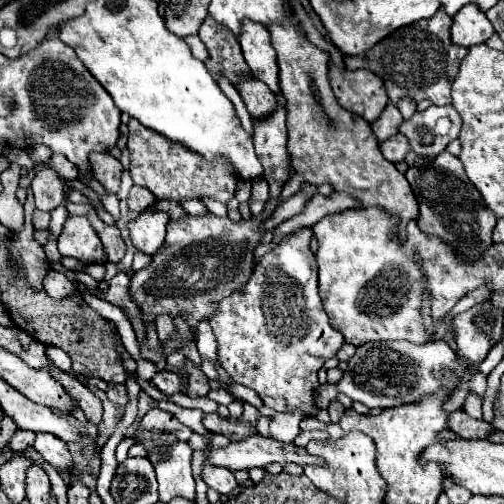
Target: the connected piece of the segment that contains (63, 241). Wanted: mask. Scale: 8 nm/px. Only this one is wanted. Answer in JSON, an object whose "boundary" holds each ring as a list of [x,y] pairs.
{"boundary":[[[69,216],[59,236],[61,256],[77,258],[83,264],[105,264],[101,240],[85,216]]]}

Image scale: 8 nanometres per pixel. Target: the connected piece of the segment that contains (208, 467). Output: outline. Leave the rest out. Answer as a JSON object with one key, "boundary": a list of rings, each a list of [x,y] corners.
{"boundary":[[[209,462],[203,464],[201,478],[209,488],[213,488],[221,494],[231,494],[231,490],[237,488],[237,482],[235,482],[235,476],[231,470],[221,470],[219,466],[213,466]]]}

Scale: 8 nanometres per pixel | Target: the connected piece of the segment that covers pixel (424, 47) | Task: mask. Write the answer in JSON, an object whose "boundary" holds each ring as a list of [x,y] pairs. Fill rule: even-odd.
{"boundary":[[[439,8],[433,18],[419,20],[395,30],[391,36],[375,44],[369,52],[361,56],[347,56],[345,66],[349,70],[367,68],[377,74],[385,82],[389,100],[393,104],[397,104],[401,98],[411,98],[415,102],[427,98],[437,106],[451,104],[451,84],[459,72],[461,60],[469,50],[451,42],[449,28],[451,16],[447,16],[445,10]]]}

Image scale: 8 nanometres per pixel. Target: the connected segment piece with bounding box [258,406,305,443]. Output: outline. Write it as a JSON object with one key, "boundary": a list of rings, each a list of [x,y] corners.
{"boundary":[[[263,406],[258,409],[261,416],[273,416],[271,420],[271,436],[275,440],[283,440],[283,442],[290,443],[295,440],[295,436],[299,434],[299,422],[305,416],[303,412],[295,410],[295,412],[287,412],[287,414],[279,414],[273,412],[273,409]]]}

